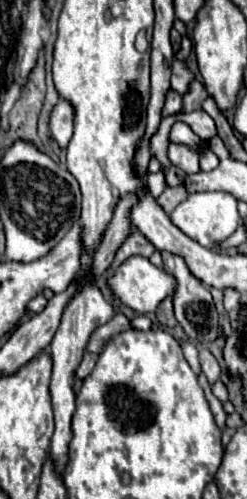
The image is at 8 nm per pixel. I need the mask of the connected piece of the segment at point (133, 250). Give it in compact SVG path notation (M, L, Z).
M131 226L131 234L125 238L125 242L123 242L123 244L119 246L119 250L115 252L113 268L119 266L123 260L127 260L131 254L139 254L139 256L149 258L153 252L155 252L155 246L153 246L141 232L137 232L135 226Z

